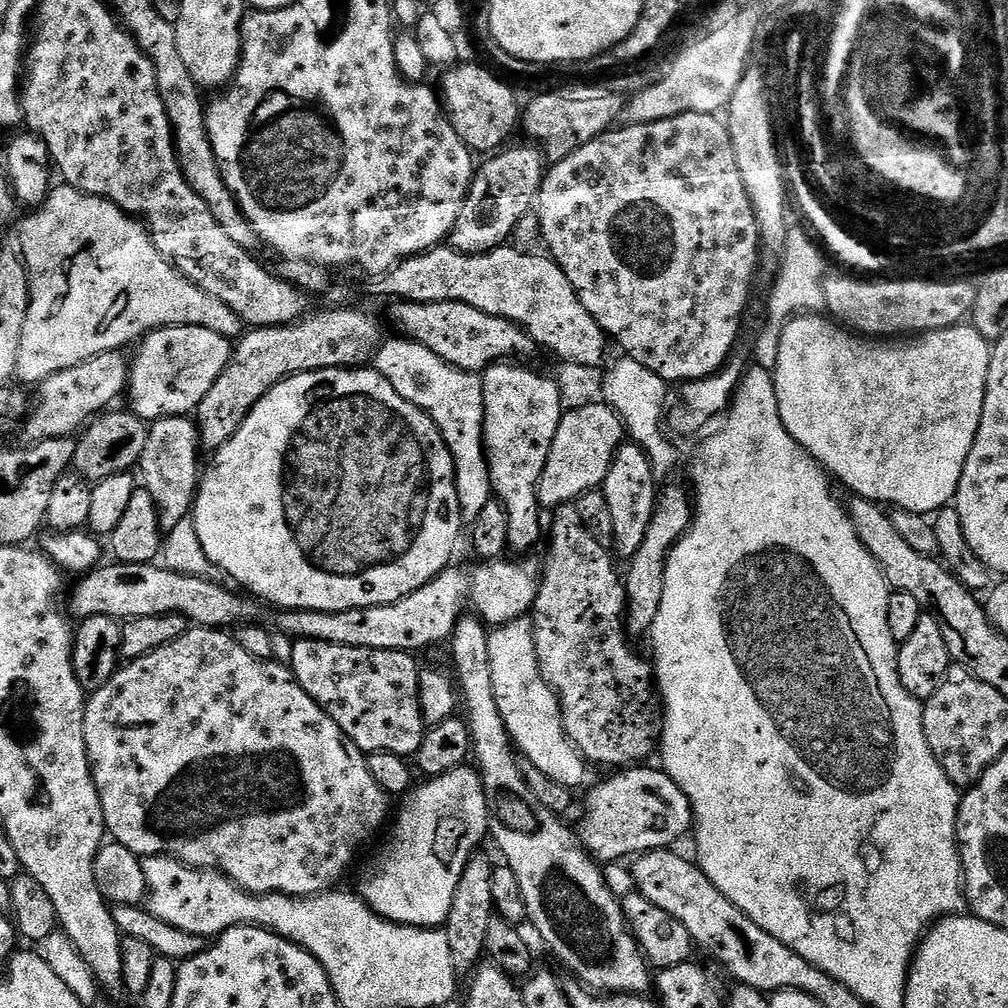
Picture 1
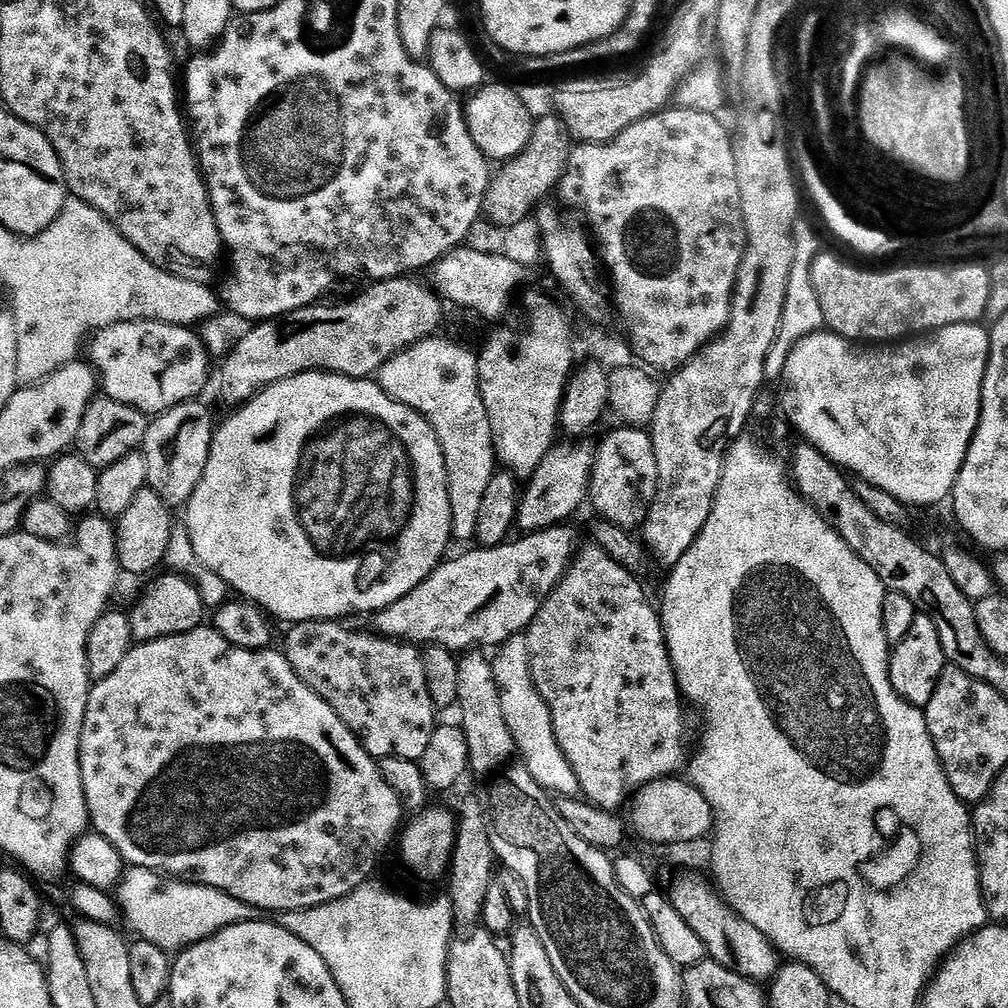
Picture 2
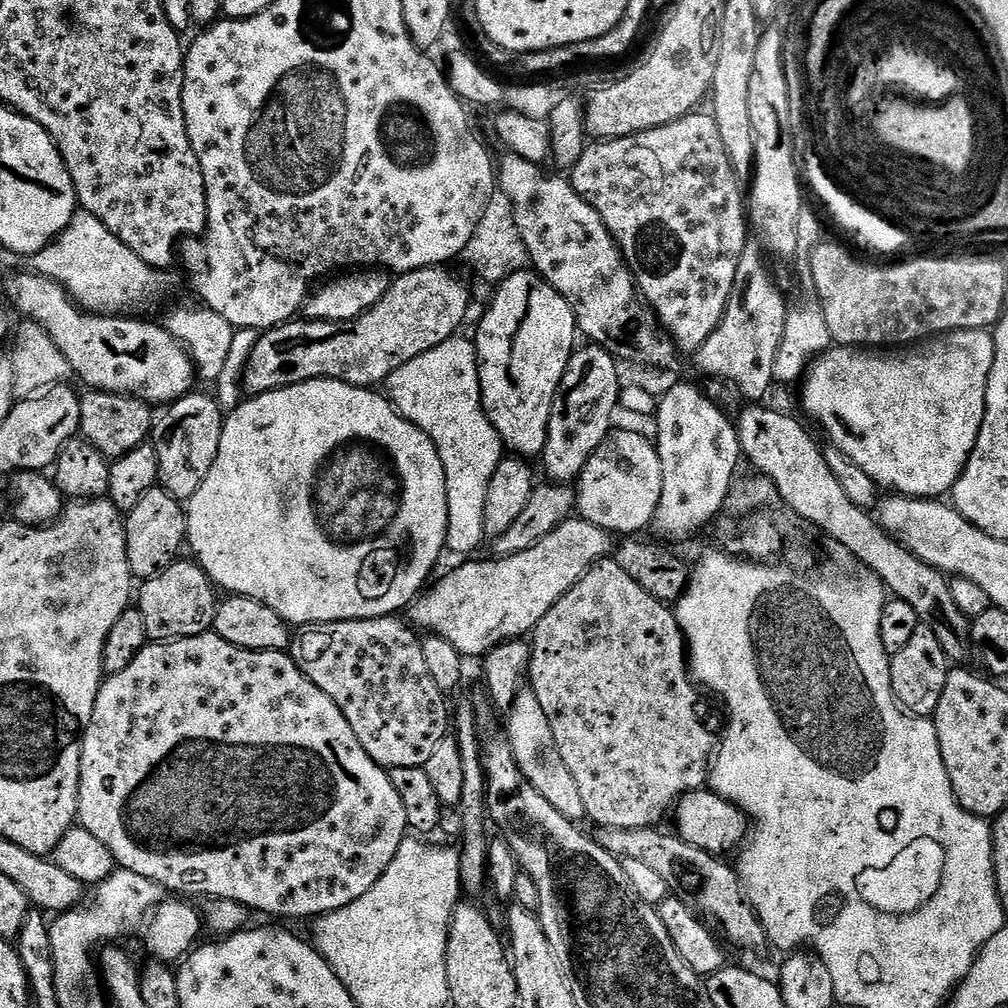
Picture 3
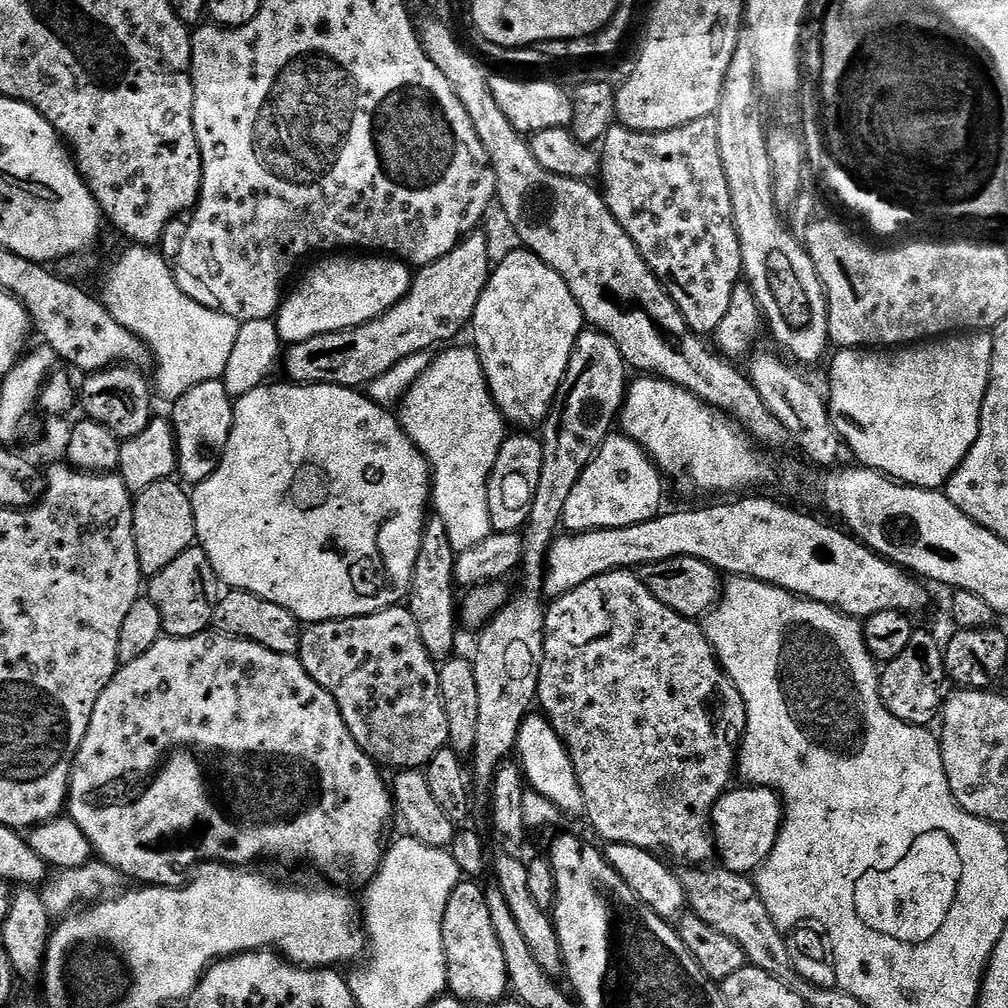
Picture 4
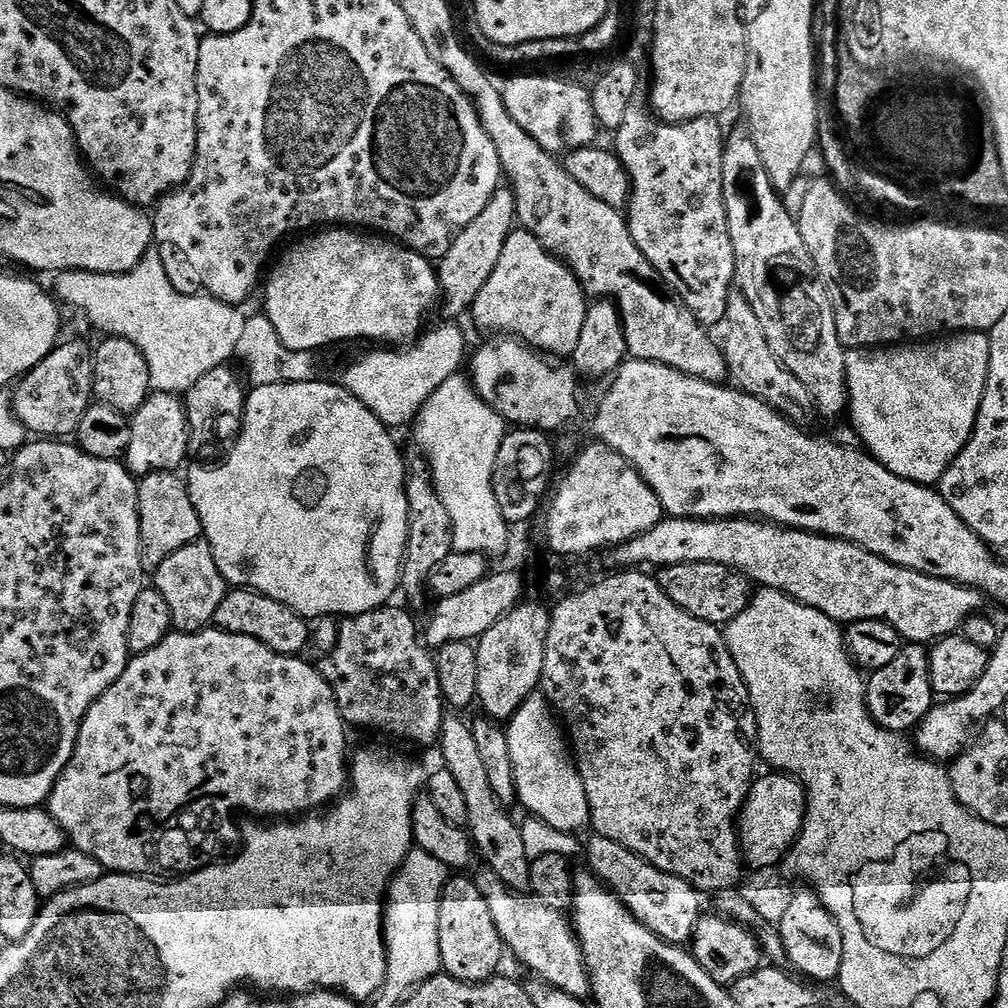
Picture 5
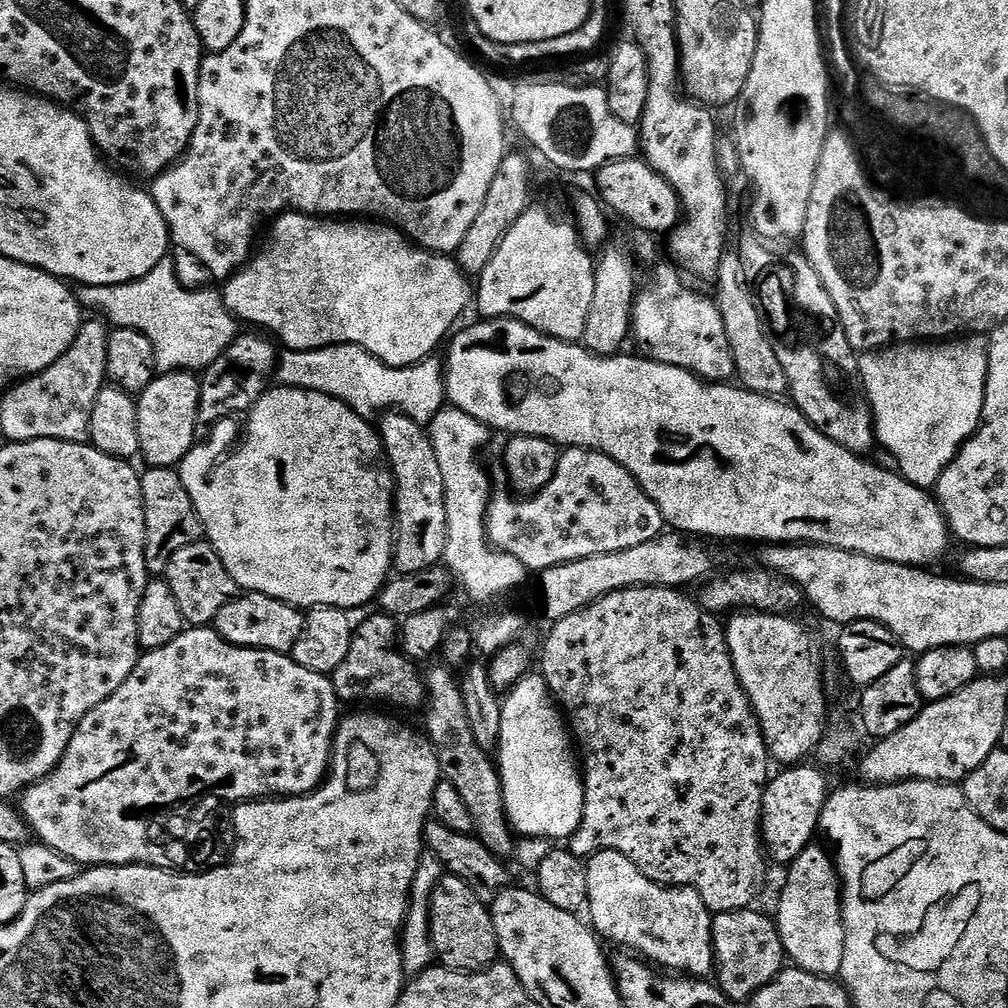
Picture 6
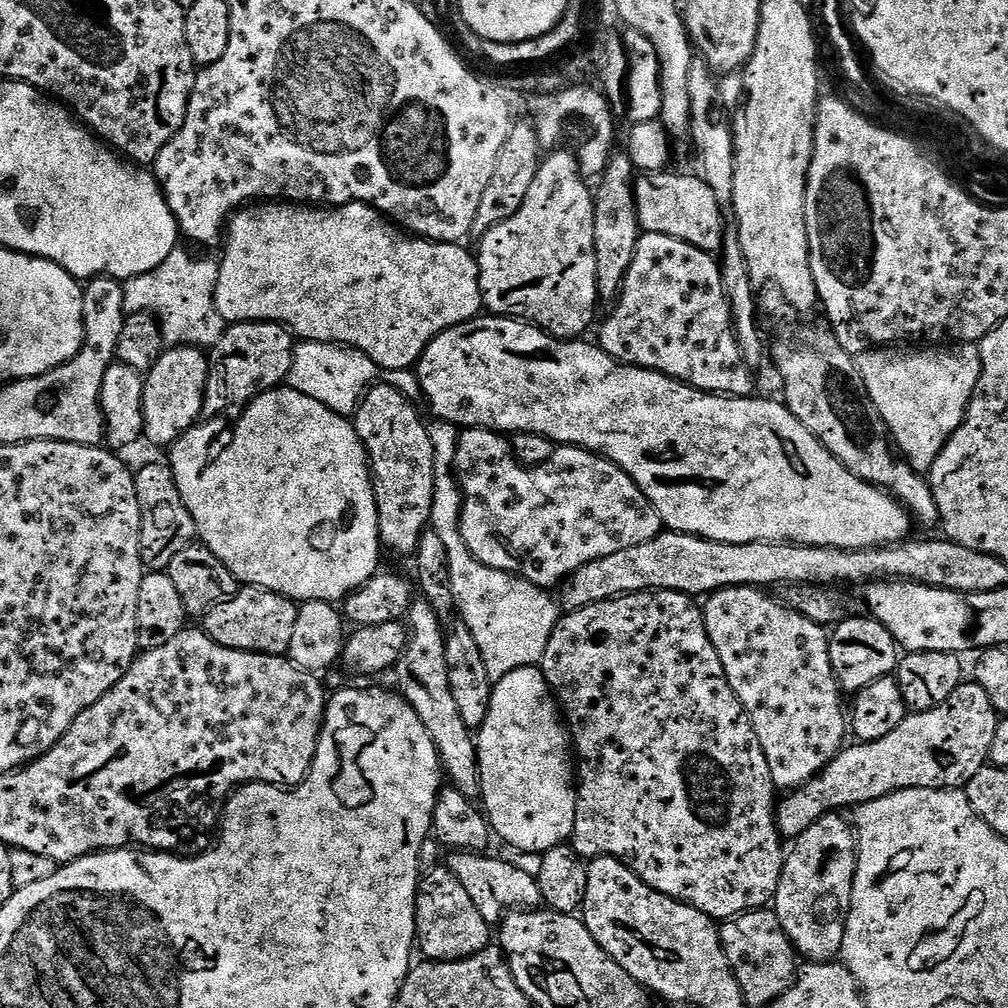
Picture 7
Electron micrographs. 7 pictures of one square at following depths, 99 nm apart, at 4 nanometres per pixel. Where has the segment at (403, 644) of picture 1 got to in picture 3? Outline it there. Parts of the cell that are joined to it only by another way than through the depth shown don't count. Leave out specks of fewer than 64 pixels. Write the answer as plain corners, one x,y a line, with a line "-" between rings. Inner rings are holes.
579,518
566,519
553,532
546,534
546,538
530,546
530,550
522,550
522,554
491,558
492,560
472,558
460,562
453,572
446,573
436,585
433,583
412,601
411,623
417,629
425,628
425,633
446,638
446,642
450,642
450,646
454,646
454,650
458,650
465,658
483,658
491,648
497,648
507,640
527,637
538,626
538,622
546,618
546,614
559,602
561,596
566,595
591,570
593,564
605,559
613,548
613,533

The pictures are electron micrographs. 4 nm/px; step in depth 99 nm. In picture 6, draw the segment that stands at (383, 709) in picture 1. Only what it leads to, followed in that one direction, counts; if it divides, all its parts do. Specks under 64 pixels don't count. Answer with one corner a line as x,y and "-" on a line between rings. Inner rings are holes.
375,614
355,625
350,650
342,664
331,672
336,696
345,705
376,706
393,704
396,708
420,708
426,704
422,672
407,656
398,651
398,624
387,614

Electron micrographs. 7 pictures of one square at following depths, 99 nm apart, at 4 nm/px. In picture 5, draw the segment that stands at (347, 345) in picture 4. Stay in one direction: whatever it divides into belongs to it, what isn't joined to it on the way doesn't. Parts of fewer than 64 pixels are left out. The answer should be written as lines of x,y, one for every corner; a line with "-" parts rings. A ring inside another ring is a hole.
501,186
490,198
490,202
486,202
486,210
482,210
482,214
478,214
478,218
474,218
474,222
470,222
470,226
466,226
452,239
450,250
446,250
446,254
441,256
438,261
438,275
440,278
440,290
442,293
442,308
444,304
445,317
460,318
460,316
471,309
472,304
478,298
478,294
482,294
482,286
486,286
490,274
494,274
494,266
498,266
498,258
502,258
502,246
506,246
506,238
517,227
516,219
516,199
512,193
511,187

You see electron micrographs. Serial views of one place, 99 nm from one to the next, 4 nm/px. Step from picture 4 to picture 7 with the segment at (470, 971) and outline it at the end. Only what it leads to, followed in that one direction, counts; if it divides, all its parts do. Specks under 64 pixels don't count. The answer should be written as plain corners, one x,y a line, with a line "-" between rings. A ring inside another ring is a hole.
451,871
436,872
432,877
421,879
420,892
416,895
416,938
419,951
424,951
429,961
447,962
467,960
489,947
490,926
478,914
478,906
466,894
466,886
458,882

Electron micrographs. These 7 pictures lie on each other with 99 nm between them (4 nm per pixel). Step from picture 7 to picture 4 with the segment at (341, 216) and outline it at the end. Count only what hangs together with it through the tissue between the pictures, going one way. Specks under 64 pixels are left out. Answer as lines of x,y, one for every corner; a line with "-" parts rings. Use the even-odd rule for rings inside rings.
328,254
323,258
317,259
312,269
305,274
300,280
300,285
296,289
289,291
284,299
280,302
280,310
276,313
274,319
276,321
276,329
280,335
281,341
285,345
297,344
298,342
306,342
306,338
314,338
318,334
330,334
331,332
341,332
342,330
350,330
362,326
366,322
370,322
374,318
378,318
382,314
386,314
386,310
390,310
398,303
398,301
405,296
412,285
412,277
414,275
413,269
404,261
393,258
388,254

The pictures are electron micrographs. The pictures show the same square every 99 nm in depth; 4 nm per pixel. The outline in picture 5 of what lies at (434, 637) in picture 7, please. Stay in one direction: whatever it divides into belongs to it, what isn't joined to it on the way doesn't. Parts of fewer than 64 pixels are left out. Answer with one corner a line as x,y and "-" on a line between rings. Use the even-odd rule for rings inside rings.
456,714
445,715
444,725
440,731
438,749
443,767
454,774
459,788
462,789
466,801
466,814
468,815
468,827
466,829
472,838
475,851
480,856
483,863
502,882
506,882
508,888
515,892
527,893
530,889
530,866
532,860
528,856
528,844
524,841
524,836
520,833
518,825
512,821
512,816
507,807
501,804
498,798
494,798
494,790
490,790
490,781
486,775
486,766
482,763
478,746
474,743
474,734
472,733
469,721

